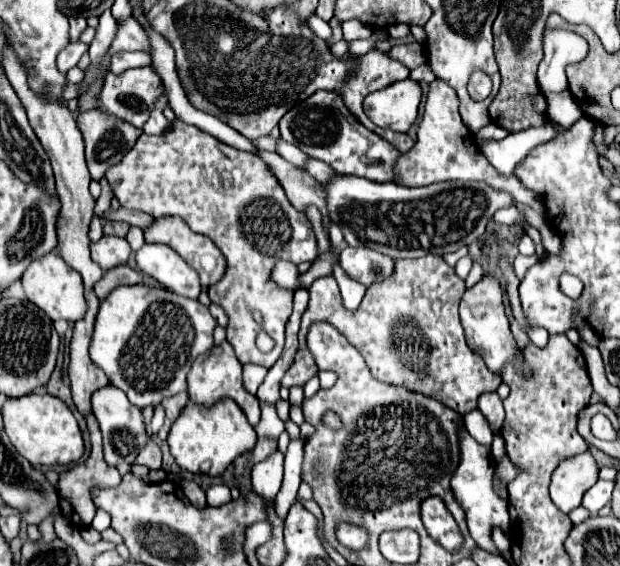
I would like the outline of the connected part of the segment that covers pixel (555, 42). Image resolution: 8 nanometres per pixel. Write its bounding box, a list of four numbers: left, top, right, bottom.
[537,29,587,93]

